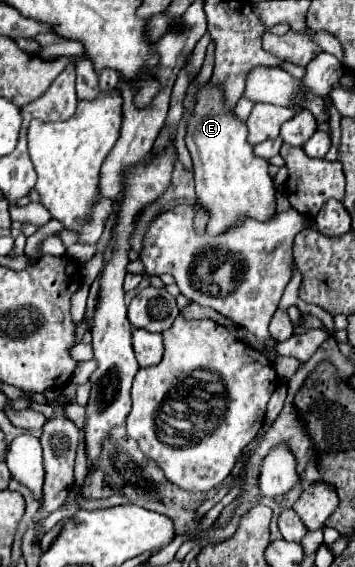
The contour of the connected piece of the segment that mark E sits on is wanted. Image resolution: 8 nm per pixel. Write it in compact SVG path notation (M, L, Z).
M206 82L196 92L196 104L186 128L186 148L194 162L196 196L210 212L208 234L220 234L246 218L270 220L274 216L274 188L268 176L268 162L254 154L246 142L248 128L232 110L224 108L224 92L216 84Z

